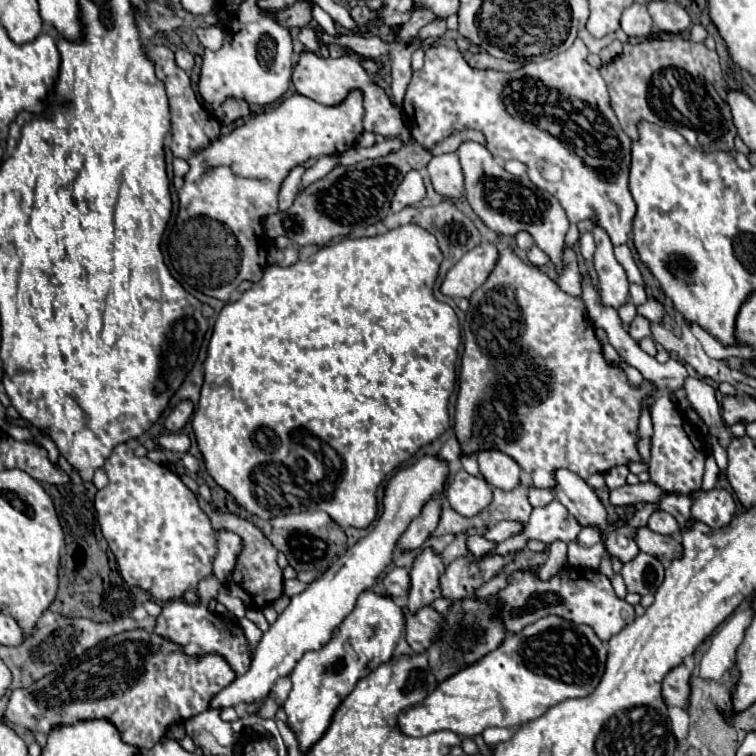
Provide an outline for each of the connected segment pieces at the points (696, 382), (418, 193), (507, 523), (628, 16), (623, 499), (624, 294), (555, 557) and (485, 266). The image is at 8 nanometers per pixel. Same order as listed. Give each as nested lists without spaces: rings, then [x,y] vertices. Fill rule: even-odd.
[[[689,376],[685,380],[683,386],[689,404],[697,410],[697,414],[703,418],[703,422],[709,426],[711,434],[715,434],[719,438],[719,444],[725,448],[729,442],[729,432],[725,428],[725,424],[721,422],[721,414],[719,414],[719,402],[717,402],[717,392],[715,388],[705,382],[703,378],[697,376]]]
[[[417,170],[409,172],[403,182],[399,184],[393,200],[391,200],[391,210],[393,212],[401,212],[407,206],[413,206],[417,202],[421,202],[425,198],[425,184],[423,178]]]
[[[501,520],[501,522],[493,524],[493,526],[487,530],[485,538],[495,540],[495,542],[501,542],[501,540],[507,540],[509,536],[515,536],[517,532],[521,532],[521,528],[523,528],[523,524],[517,524],[517,522],[513,522],[513,520]]]
[[[631,4],[623,16],[621,16],[621,30],[627,36],[647,36],[651,32],[651,16],[647,12],[647,6],[643,4]]]
[[[641,482],[637,486],[621,486],[611,490],[611,502],[615,506],[627,506],[627,504],[643,504],[643,502],[657,502],[663,496],[667,496],[667,492],[661,492],[661,488],[657,488],[657,484],[653,482]]]
[[[593,226],[593,238],[597,244],[595,250],[595,270],[599,276],[599,292],[601,304],[609,308],[619,308],[629,300],[629,280],[625,268],[613,256],[613,244],[609,236],[605,236],[603,228]]]
[[[553,542],[551,544],[551,554],[549,554],[545,566],[541,568],[541,572],[539,572],[541,576],[539,578],[545,580],[545,578],[557,574],[565,566],[567,566],[567,544],[565,542]]]
[[[479,244],[469,250],[445,276],[441,284],[441,294],[451,298],[469,298],[491,274],[499,250],[495,244]]]

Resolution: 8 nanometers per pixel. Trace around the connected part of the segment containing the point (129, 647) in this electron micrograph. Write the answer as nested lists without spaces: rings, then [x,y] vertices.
[[[137,628],[103,640],[77,660],[69,662],[69,666],[61,666],[33,686],[13,690],[1,720],[7,726],[19,726],[43,734],[49,734],[57,726],[69,726],[83,720],[109,720],[119,730],[123,742],[137,746],[139,750],[149,750],[161,740],[171,724],[185,722],[205,712],[209,708],[209,700],[213,700],[213,696],[217,696],[217,692],[221,692],[221,688],[231,684],[235,678],[237,674],[229,668],[229,664],[225,664],[225,660],[221,660],[221,656],[185,656],[173,640],[165,640],[155,632]]]

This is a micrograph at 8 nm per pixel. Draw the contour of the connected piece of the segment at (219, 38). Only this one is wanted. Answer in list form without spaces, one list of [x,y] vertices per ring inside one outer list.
[[[209,26],[209,28],[197,28],[195,34],[199,36],[199,40],[203,42],[205,48],[209,50],[219,50],[221,42],[223,42],[223,30],[217,26]]]

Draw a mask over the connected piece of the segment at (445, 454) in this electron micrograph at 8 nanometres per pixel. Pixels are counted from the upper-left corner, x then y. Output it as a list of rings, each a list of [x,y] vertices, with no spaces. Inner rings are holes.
[[[451,436],[451,438],[443,444],[443,448],[441,448],[441,452],[439,452],[439,458],[447,460],[447,462],[459,462],[459,454],[461,454],[461,442],[459,442],[455,436]]]

